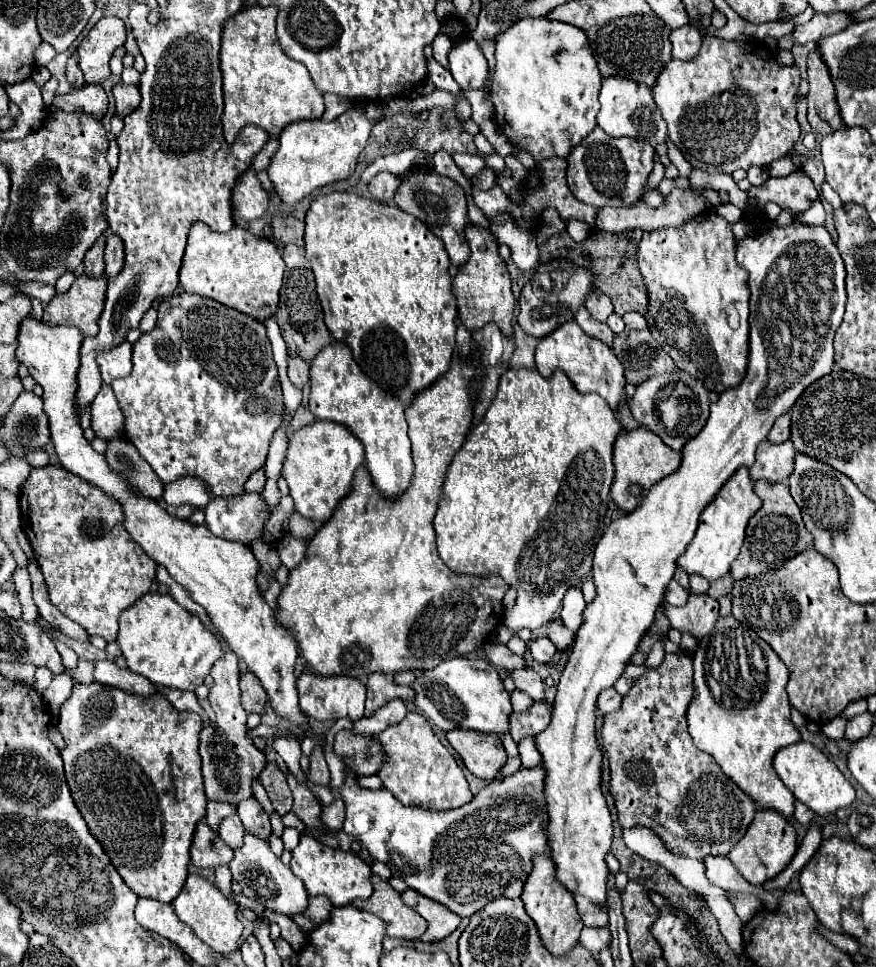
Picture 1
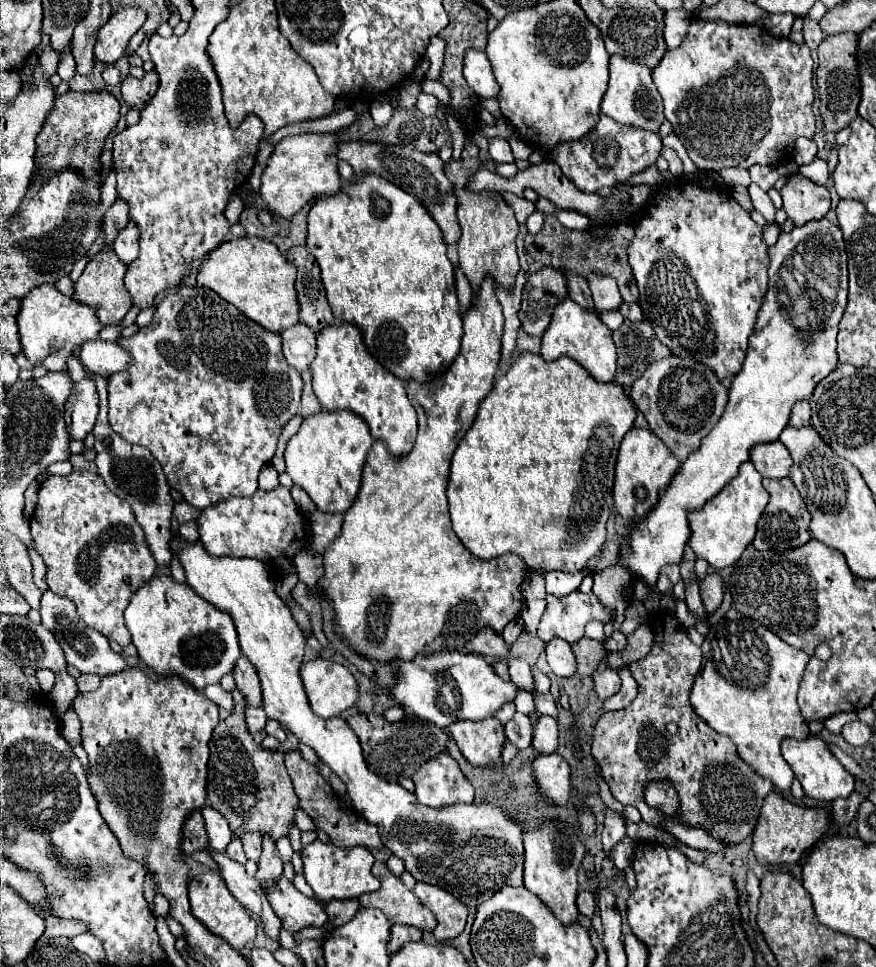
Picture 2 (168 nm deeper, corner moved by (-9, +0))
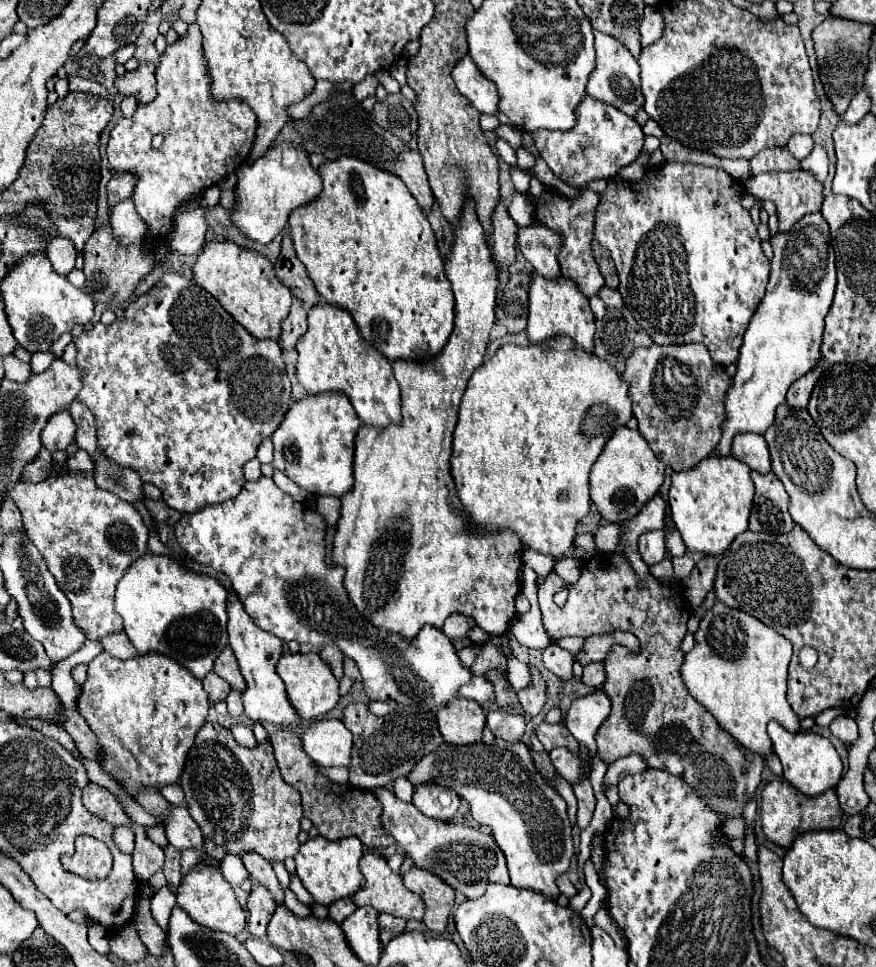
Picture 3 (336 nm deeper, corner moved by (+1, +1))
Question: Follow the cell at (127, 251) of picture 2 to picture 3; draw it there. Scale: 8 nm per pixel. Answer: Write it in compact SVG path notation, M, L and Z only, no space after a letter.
M127 198L127 200L121 200L119 204L115 204L111 208L111 220L109 222L113 224L113 234L123 244L141 242L149 230L145 220L137 214L133 198Z

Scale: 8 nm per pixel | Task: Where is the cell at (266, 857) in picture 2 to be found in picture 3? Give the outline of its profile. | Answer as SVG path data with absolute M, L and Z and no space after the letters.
M259 884L253 886L253 892L247 900L249 906L249 932L253 936L265 936L267 934L267 924L277 908L273 896L269 896L269 892L265 892L265 888L261 888Z

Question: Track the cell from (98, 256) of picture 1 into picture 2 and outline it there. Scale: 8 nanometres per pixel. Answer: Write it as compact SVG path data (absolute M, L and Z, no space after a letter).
M115 201L113 207L109 207L109 211L103 217L103 231L105 231L105 245L111 247L115 237L121 233L121 229L129 223L129 215L127 215L127 205L123 205L123 201Z

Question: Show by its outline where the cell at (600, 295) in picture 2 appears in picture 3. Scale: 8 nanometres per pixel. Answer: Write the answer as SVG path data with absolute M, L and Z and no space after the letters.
M543 190L543 194L537 198L535 204L535 220L543 224L545 228L557 232L563 238L561 250L557 254L561 274L565 274L571 280L577 280L581 292L585 296L593 296L599 292L599 288L605 284L601 280L601 272L597 268L597 262L593 258L591 240L593 240L593 212L599 204L599 194L593 190L583 190L575 198L565 198L559 194L551 194L551 190Z

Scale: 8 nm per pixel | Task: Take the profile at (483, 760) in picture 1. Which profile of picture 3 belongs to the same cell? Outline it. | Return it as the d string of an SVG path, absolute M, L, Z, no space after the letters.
M457 696L437 710L437 724L447 744L471 744L481 740L485 710L475 700Z

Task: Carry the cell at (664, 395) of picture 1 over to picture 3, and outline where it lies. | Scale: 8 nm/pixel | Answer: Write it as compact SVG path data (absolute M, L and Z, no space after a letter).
M651 344L649 348L637 348L637 352L627 358L623 378L629 382L633 416L639 420L639 432L663 464L677 472L693 468L717 448L721 426L727 420L723 402L731 388L731 378L725 366L711 360L703 344Z

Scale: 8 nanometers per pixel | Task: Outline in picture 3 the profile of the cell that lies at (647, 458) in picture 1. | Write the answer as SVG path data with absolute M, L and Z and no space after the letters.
M621 426L607 440L589 474L591 502L607 522L631 520L659 492L659 486L663 484L663 470L665 464L653 456L653 450L645 444L645 438L637 430Z

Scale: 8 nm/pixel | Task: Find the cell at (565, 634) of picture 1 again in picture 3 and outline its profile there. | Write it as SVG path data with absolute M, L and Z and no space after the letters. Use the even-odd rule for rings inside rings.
M597 554L591 560L587 560L581 568L581 576L573 584L565 584L563 578L559 578L555 572L549 572L539 586L539 606L543 612L543 624L547 634L553 640L559 640L563 636L579 636L587 638L593 634L611 634L615 630L627 630L633 632L639 638L639 652L631 652L629 648L615 644L609 650L609 656L605 658L605 674L607 680L601 686L601 690L611 700L611 714L597 730L597 748L603 758L603 762L613 762L621 756L629 754L641 754L649 768L667 770L673 774L683 774L689 786L693 786L701 798L715 810L725 812L727 816L741 816L743 808L749 798L753 798L763 772L763 758L755 752L747 750L745 746L737 744L733 736L729 736L727 730L719 726L719 722L711 716L709 710L705 710L687 690L683 678L681 678L681 640L687 632L687 618L689 618L689 602L683 592L683 586L677 582L659 582L653 576L647 576L641 580L635 570L631 568L629 558L621 554ZM567 588L569 598L563 608L559 608L553 602L553 594Z

